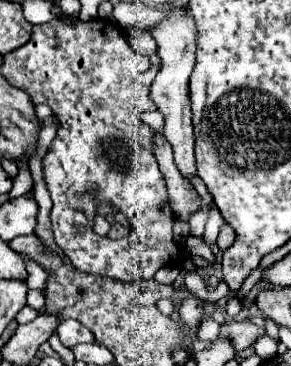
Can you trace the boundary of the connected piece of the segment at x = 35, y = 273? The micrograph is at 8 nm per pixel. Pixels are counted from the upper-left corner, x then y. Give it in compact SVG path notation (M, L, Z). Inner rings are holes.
M31 264L31 266L29 266L27 288L29 288L29 290L39 290L41 294L45 294L45 280L47 280L47 274L45 274L39 266Z

